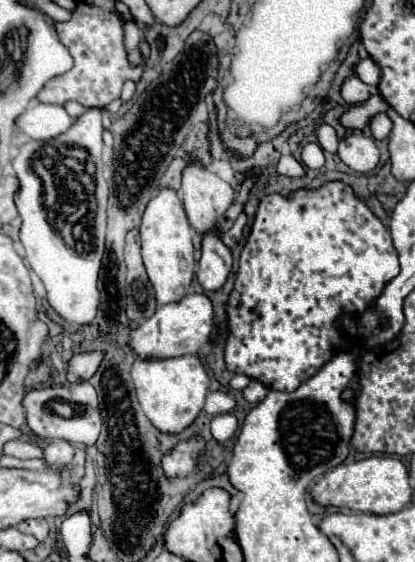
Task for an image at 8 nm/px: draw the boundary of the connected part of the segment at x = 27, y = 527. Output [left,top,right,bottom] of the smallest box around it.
[16,518,50,542]

